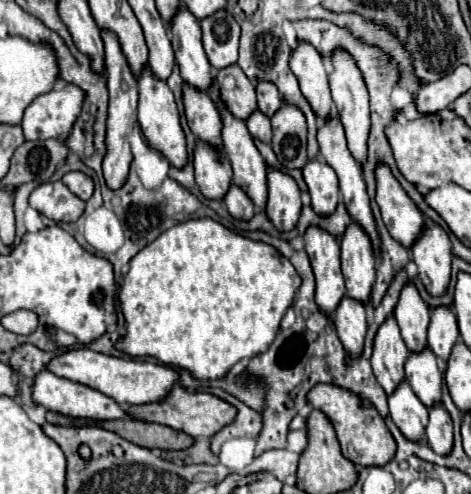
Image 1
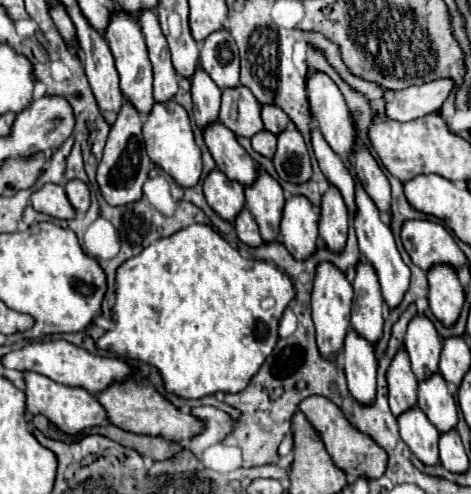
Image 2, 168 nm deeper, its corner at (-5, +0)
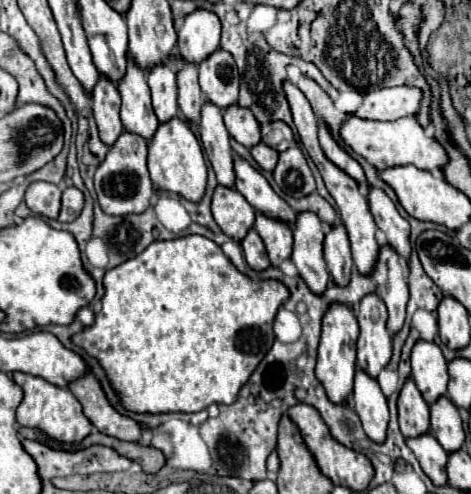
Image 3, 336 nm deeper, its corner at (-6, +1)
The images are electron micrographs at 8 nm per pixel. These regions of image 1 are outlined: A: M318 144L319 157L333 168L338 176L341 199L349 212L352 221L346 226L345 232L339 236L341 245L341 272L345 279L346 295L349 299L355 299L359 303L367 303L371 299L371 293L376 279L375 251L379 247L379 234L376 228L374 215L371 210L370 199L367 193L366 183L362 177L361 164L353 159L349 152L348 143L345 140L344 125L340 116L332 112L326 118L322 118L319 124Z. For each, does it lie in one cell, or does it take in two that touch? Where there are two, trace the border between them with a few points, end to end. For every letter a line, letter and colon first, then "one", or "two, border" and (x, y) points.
A: two, border (352, 221), (355, 221), (365, 231), (375, 250)

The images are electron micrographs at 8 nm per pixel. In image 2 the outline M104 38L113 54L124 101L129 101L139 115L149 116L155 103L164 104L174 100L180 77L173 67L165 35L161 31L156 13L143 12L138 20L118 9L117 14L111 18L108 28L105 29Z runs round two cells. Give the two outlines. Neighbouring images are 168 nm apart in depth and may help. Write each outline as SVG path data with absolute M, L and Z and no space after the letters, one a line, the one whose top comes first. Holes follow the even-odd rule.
M118 9L117 14L111 18L108 28L105 29L104 38L109 43L110 52L113 54L124 101L129 101L129 104L137 109L137 113L142 117L149 116L155 104L153 71L149 61L145 35L142 32L139 20Z
M143 12L139 19L145 35L146 46L153 71L153 96L155 103L167 103L174 100L179 88L178 77L170 59L165 35L161 31L156 13Z

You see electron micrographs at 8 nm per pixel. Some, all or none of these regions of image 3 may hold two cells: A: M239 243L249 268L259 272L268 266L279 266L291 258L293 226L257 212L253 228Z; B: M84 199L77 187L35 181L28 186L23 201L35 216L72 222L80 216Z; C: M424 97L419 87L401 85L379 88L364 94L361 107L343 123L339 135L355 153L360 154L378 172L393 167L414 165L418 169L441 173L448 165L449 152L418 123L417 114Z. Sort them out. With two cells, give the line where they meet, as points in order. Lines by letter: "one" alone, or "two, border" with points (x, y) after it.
A: two, border (252, 228), (261, 238), (271, 265)
B: two, border (62, 187), (60, 203), (57, 218)
C: two, border (355, 114), (361, 118), (383, 121), (395, 120), (402, 116), (416, 116)

